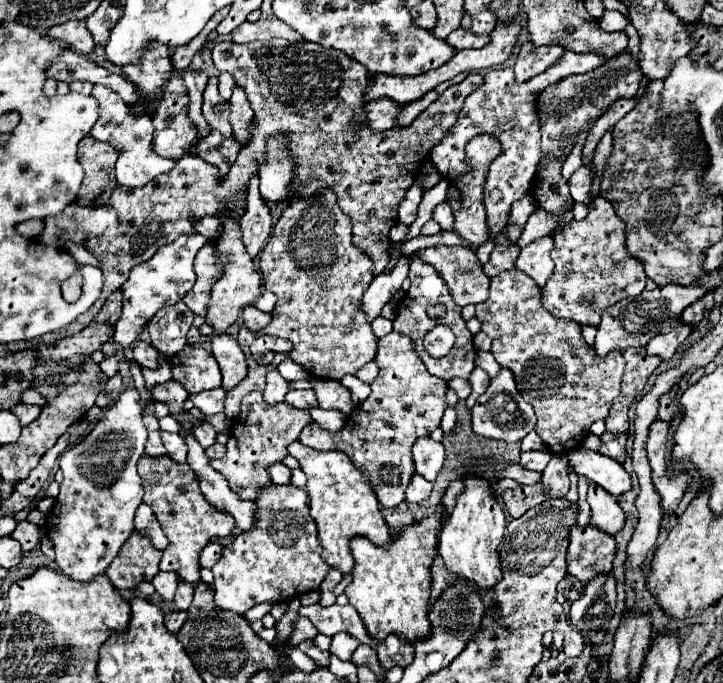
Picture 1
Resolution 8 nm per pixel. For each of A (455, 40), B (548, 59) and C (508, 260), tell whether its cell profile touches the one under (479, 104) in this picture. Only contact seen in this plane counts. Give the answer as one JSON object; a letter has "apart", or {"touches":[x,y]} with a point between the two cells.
{"A":"apart","B":{"touches":[539,73]},"C":{"touches":[499,231]}}

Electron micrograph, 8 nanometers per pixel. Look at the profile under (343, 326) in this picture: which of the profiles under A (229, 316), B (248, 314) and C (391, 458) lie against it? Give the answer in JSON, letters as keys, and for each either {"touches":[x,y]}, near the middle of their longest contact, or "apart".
{"A":{"touches":[262,280]},"B":{"touches":[269,323]},"C":{"touches":[377,348]}}

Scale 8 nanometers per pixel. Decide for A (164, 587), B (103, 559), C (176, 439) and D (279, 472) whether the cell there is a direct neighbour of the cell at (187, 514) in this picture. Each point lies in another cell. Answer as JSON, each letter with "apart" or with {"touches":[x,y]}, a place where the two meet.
{"A":{"touches":[170,571]},"B":{"touches":[140,478]},"C":{"touches":[175,460]},"D":"apart"}

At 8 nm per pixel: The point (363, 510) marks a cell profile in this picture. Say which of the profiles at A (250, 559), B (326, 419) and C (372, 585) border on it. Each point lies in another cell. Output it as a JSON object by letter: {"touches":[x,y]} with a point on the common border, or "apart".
{"A":{"touches":[316,527]},"B":"apart","C":{"touches":[369,540]}}

